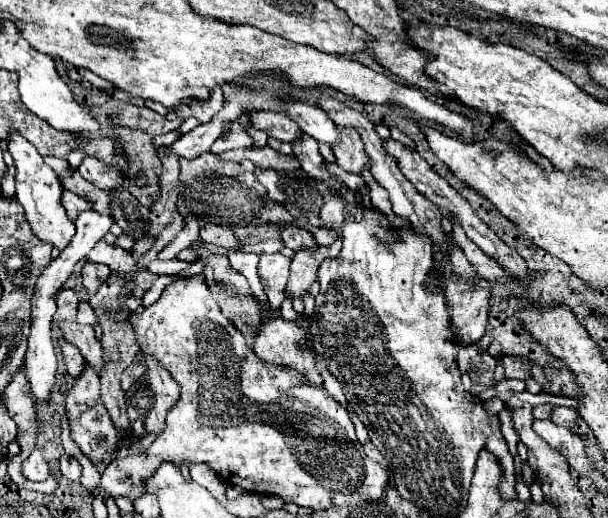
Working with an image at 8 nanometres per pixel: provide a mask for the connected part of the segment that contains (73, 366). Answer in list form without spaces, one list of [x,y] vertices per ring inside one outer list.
[[[64,338],[60,340],[60,350],[62,350],[62,356],[64,356],[64,362],[66,362],[66,370],[70,376],[76,376],[78,372],[82,372],[84,368],[84,360],[82,360],[82,354],[76,346],[72,346],[70,342],[66,342]]]

